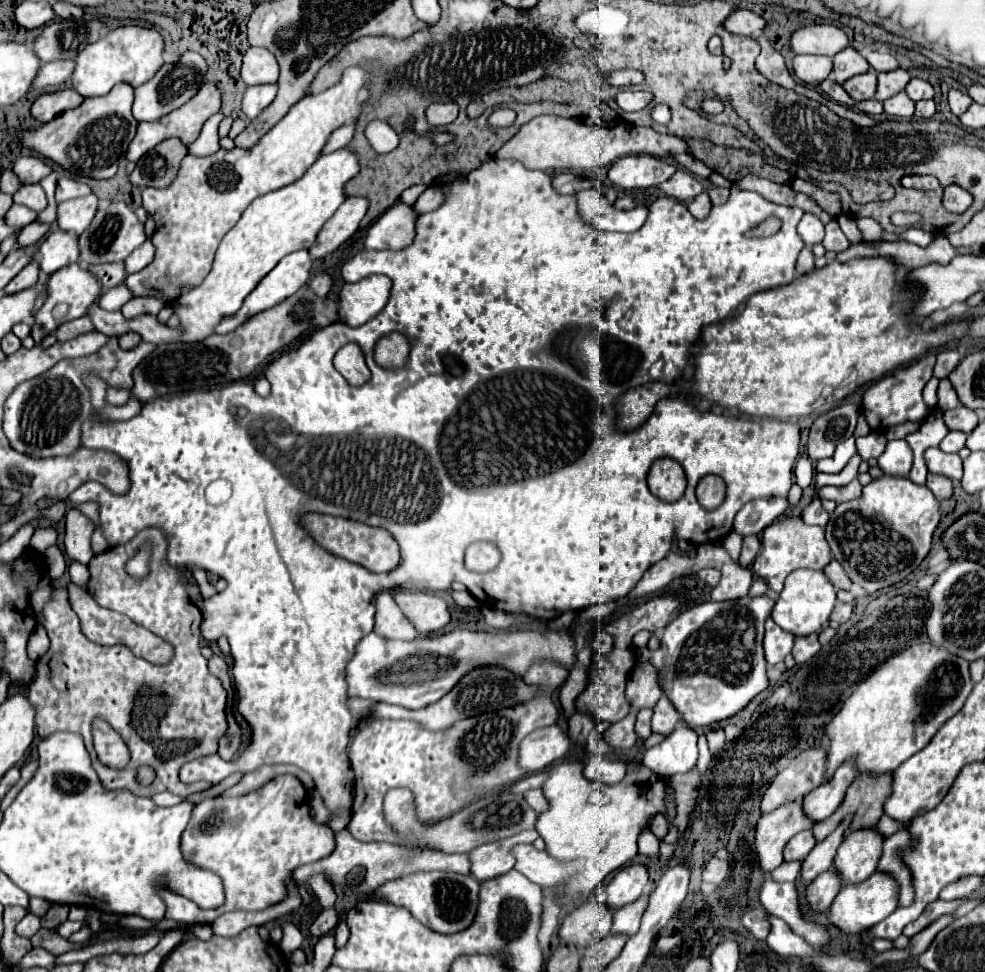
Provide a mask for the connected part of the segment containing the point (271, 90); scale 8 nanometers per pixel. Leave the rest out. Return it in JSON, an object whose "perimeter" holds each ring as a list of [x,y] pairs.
{"perimeter":[[[257,85],[257,87],[247,87],[243,95],[241,109],[247,115],[247,119],[255,119],[267,105],[273,103],[277,95],[277,85]]]}

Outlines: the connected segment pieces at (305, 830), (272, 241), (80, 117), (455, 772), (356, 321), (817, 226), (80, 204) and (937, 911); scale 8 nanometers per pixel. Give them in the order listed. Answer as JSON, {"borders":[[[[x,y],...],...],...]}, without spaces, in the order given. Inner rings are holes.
{"borders":[[[[293,775],[275,777],[269,783],[265,783],[265,787],[259,787],[259,791],[251,791],[247,795],[225,797],[225,799],[221,799],[221,797],[203,799],[201,803],[197,803],[193,807],[189,827],[181,835],[181,851],[183,851],[185,859],[189,859],[193,865],[213,871],[215,875],[221,877],[223,887],[225,887],[225,903],[217,909],[207,909],[207,911],[199,909],[191,899],[173,893],[171,889],[167,889],[163,885],[163,879],[157,879],[157,891],[167,905],[165,917],[173,919],[177,923],[185,923],[185,925],[211,925],[219,915],[229,913],[229,911],[263,911],[271,905],[281,903],[289,895],[287,881],[295,883],[303,905],[309,907],[315,901],[315,897],[307,891],[307,887],[299,885],[293,879],[293,871],[305,863],[325,859],[325,855],[331,855],[333,847],[335,847],[333,831],[325,825],[313,823],[313,819],[309,817],[307,789]]],[[[337,149],[329,155],[321,155],[299,181],[255,199],[245,209],[237,225],[223,237],[215,253],[213,267],[203,283],[179,297],[179,307],[175,309],[175,315],[179,317],[179,327],[183,329],[179,341],[201,341],[213,335],[217,323],[223,317],[237,313],[243,305],[243,299],[285,255],[299,249],[309,249],[311,259],[319,259],[333,253],[341,243],[345,243],[359,229],[359,223],[369,207],[363,197],[345,199],[343,185],[357,173],[357,155],[349,149]]],[[[117,83],[107,95],[85,97],[81,107],[65,111],[65,115],[59,115],[53,123],[43,123],[33,131],[19,131],[13,139],[21,141],[23,147],[55,161],[65,171],[93,179],[111,179],[117,173],[119,159],[125,157],[127,147],[135,137],[137,121],[131,115],[131,105],[133,87],[127,83]]],[[[535,663],[531,667],[531,671],[525,675],[525,683],[539,687],[537,697],[529,699],[529,703],[519,703],[509,709],[503,709],[503,713],[497,711],[497,713],[489,713],[489,715],[477,715],[471,719],[463,719],[447,731],[427,731],[419,723],[391,721],[391,719],[373,721],[371,725],[357,731],[357,735],[353,737],[351,749],[349,749],[351,767],[355,771],[355,793],[353,793],[355,799],[353,799],[353,811],[351,811],[351,821],[347,825],[347,831],[359,841],[393,843],[393,829],[387,825],[387,821],[383,817],[383,805],[381,805],[385,793],[393,787],[411,789],[413,797],[415,797],[415,807],[417,807],[419,819],[423,823],[435,823],[439,819],[451,817],[453,813],[457,813],[459,809],[469,805],[473,799],[515,783],[517,779],[509,779],[509,767],[519,767],[517,765],[519,743],[531,731],[557,723],[557,709],[551,701],[551,693],[565,683],[567,675],[569,673],[555,663]]],[[[369,276],[361,281],[345,283],[339,294],[339,320],[359,327],[373,319],[387,303],[392,282],[387,276]],[[379,299],[379,305],[373,303]]],[[[803,215],[799,227],[797,227],[801,239],[805,241],[807,247],[813,247],[815,243],[821,243],[823,241],[823,235],[825,235],[825,227],[823,223],[815,217],[815,215]]],[[[93,193],[87,197],[57,203],[57,225],[63,231],[73,231],[81,235],[93,221],[95,211],[97,211],[97,195]]],[[[941,899],[933,901],[933,903],[919,915],[919,919],[915,919],[913,923],[909,923],[909,925],[905,927],[903,935],[911,939],[913,935],[917,935],[917,933],[923,931],[925,927],[929,927],[933,921],[937,921],[941,915],[945,915],[945,913],[949,913],[949,911],[953,911],[953,909],[957,909],[957,901],[955,901],[955,903],[947,903],[947,901],[941,901]]]]}

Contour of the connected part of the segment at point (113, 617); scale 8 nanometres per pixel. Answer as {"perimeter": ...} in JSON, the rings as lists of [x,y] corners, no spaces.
{"perimeter":[[[69,583],[69,599],[71,599],[71,607],[73,611],[77,613],[79,621],[81,621],[81,631],[83,635],[93,641],[93,643],[99,643],[99,645],[127,645],[137,657],[143,657],[147,661],[151,661],[153,665],[165,665],[171,661],[173,657],[173,645],[169,645],[167,641],[163,641],[161,637],[153,635],[151,631],[147,631],[145,627],[133,623],[129,617],[121,615],[121,613],[115,613],[115,611],[109,611],[105,607],[99,607],[95,603],[95,599],[83,591],[81,587]]]}

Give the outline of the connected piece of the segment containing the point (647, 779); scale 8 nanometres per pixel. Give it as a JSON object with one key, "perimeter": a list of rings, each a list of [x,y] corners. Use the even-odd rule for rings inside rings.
{"perimeter":[[[639,761],[627,765],[627,775],[617,785],[601,785],[587,781],[583,777],[581,767],[573,763],[559,763],[551,767],[549,773],[551,775],[543,785],[543,793],[551,809],[539,815],[537,833],[545,839],[549,855],[565,861],[573,861],[579,857],[587,859],[585,873],[567,879],[567,883],[563,885],[565,893],[577,891],[581,895],[589,895],[609,873],[633,861],[641,829],[651,827],[655,815],[667,815],[667,795],[673,795],[675,799],[675,817],[671,819],[671,823],[675,825],[679,835],[683,835],[693,811],[697,809],[701,789],[701,777],[697,769],[687,771],[683,775],[671,775],[665,779],[649,771]],[[591,793],[593,801],[589,801]]]}

